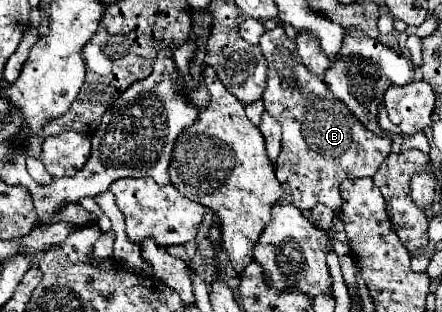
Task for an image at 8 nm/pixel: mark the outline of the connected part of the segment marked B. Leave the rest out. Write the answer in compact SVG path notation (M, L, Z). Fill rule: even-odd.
M282 26L268 30L264 40L260 40L260 48L268 62L268 86L262 102L282 126L282 150L276 160L276 178L290 192L296 208L306 210L324 204L332 210L340 210L340 182L346 178L372 176L380 168L384 156L390 154L390 138L368 132L340 100L334 100L328 86L304 68L296 56L296 42L286 36Z

